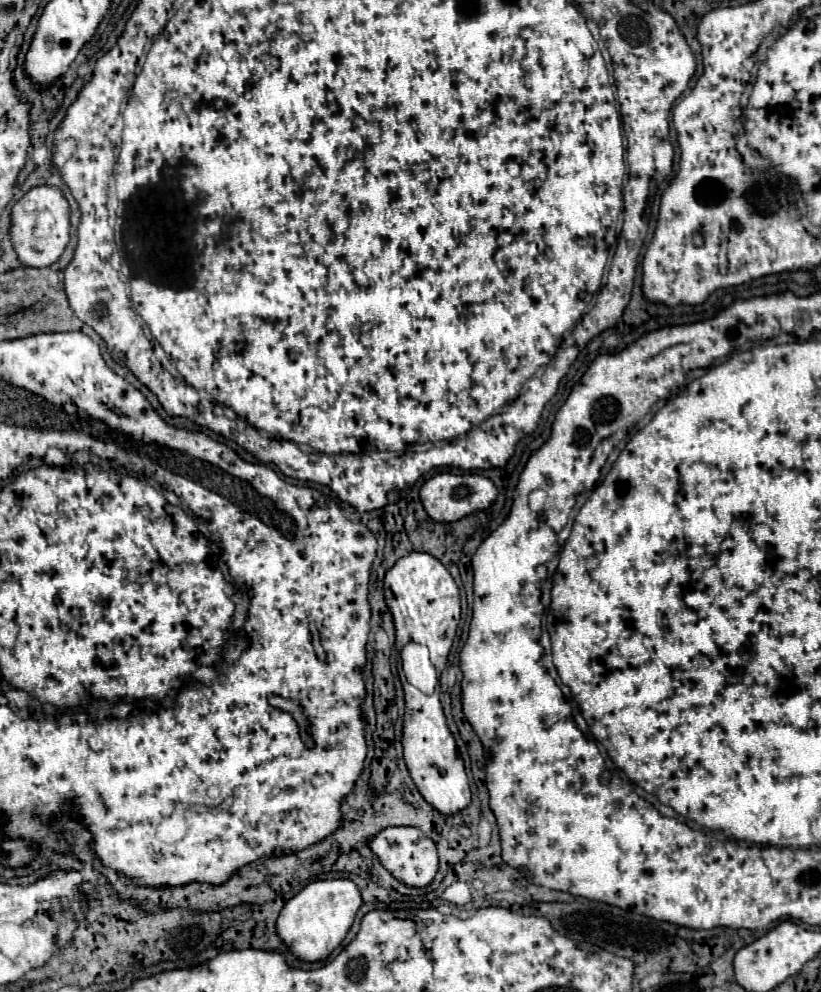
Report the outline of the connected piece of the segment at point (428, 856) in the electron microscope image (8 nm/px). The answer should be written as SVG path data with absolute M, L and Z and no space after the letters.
M386 827L382 833L370 839L372 851L378 855L380 863L402 883L408 887L426 887L432 883L438 871L438 853L436 845L430 837L426 837L422 831L414 827Z

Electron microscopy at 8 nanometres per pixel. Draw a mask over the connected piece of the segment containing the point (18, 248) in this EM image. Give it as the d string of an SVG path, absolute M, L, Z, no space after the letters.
M34 187L20 201L14 203L10 213L10 239L18 261L26 267L48 267L64 251L70 241L70 207L58 187Z

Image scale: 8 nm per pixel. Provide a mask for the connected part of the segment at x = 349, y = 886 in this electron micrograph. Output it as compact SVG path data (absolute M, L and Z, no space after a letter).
M350 879L314 881L284 905L276 921L276 933L288 951L300 961L324 961L344 941L360 905L360 891Z

